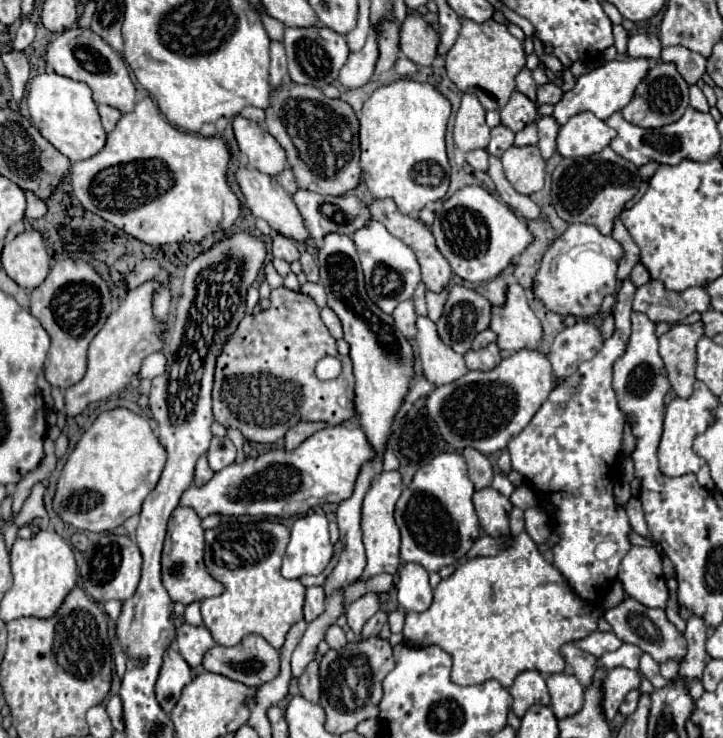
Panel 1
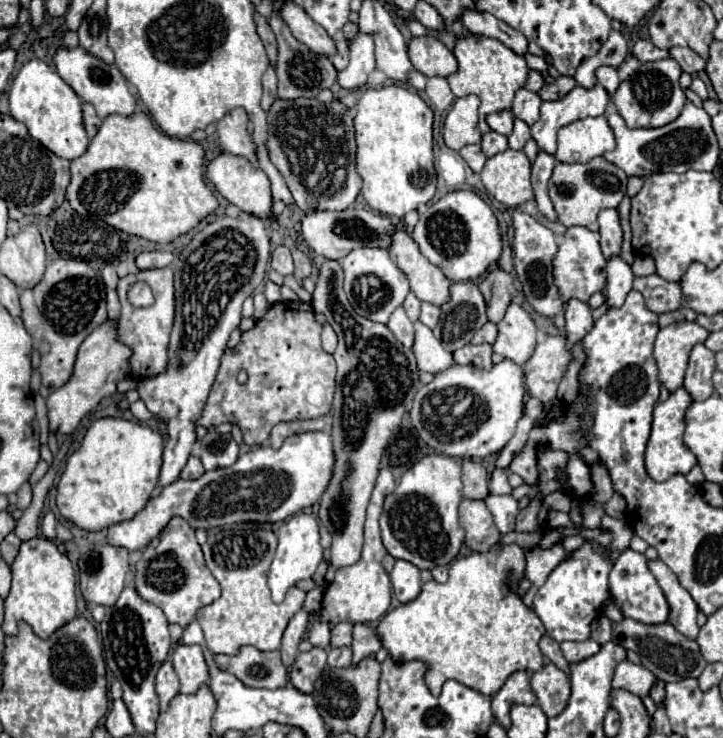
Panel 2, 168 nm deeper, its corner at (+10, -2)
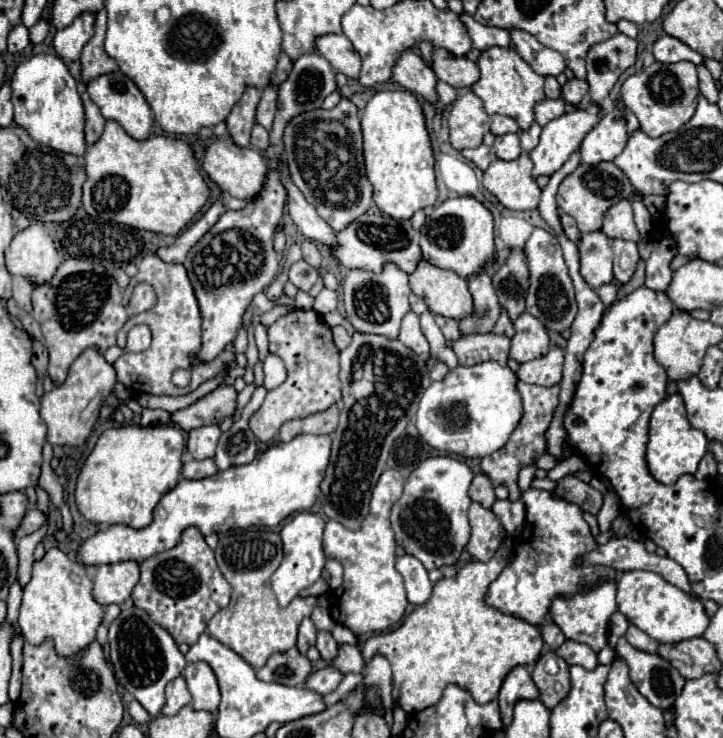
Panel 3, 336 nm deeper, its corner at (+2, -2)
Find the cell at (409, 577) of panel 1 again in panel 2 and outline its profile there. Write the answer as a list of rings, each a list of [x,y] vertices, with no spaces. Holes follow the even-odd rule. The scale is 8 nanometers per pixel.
[[[398,559],[394,569],[390,571],[390,581],[396,593],[396,599],[400,603],[414,601],[422,589],[422,579],[420,579],[420,569],[412,565],[410,561]]]

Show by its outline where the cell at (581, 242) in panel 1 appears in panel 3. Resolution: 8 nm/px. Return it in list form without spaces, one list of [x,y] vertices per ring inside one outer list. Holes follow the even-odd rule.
[[[602,231],[584,233],[578,239],[578,255],[580,255],[580,275],[584,281],[598,289],[614,281],[612,275],[612,243]]]

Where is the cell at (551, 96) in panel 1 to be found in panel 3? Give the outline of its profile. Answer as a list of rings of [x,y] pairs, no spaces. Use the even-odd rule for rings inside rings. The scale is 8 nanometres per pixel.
[[[570,79],[564,87],[562,87],[562,99],[568,105],[578,105],[584,95],[588,93],[588,83],[580,81],[580,79]]]

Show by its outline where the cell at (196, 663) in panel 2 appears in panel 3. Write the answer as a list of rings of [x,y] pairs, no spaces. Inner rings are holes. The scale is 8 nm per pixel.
[[[204,661],[188,663],[184,669],[184,679],[192,695],[190,705],[198,711],[204,709],[204,711],[216,713],[218,703],[220,703],[220,691],[218,691],[218,681],[214,679],[212,667]]]

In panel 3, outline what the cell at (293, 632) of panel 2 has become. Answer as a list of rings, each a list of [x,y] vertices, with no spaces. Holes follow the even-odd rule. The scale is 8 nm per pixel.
[[[306,617],[306,619],[300,623],[300,629],[298,629],[298,643],[296,643],[296,647],[298,647],[298,651],[300,651],[302,655],[306,655],[308,647],[314,645],[314,641],[316,641],[316,627],[314,627],[312,619]]]

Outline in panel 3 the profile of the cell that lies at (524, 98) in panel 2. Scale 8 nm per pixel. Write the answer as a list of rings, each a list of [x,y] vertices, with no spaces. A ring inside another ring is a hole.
[[[542,99],[534,107],[534,117],[540,125],[546,125],[548,121],[562,115],[562,111],[566,111],[566,103],[562,99]]]

